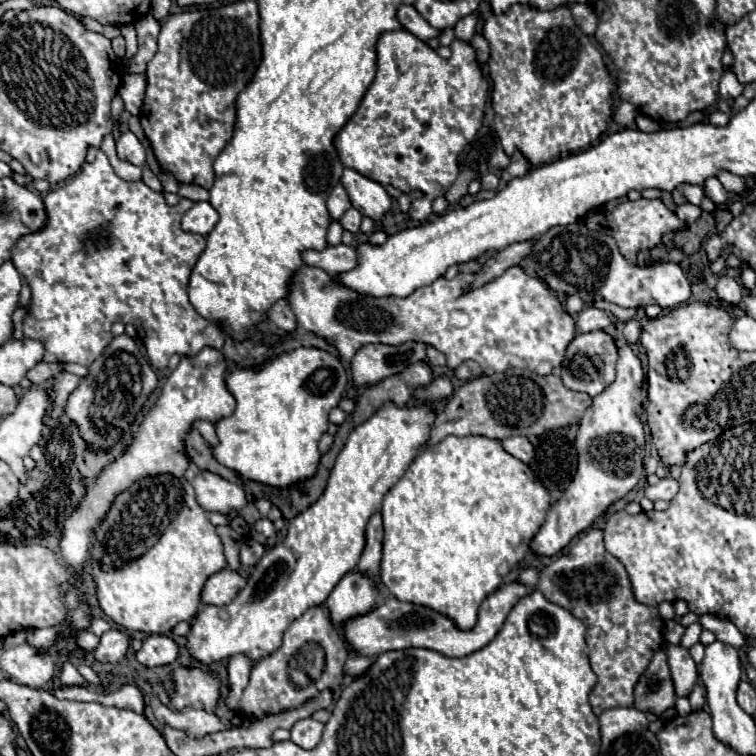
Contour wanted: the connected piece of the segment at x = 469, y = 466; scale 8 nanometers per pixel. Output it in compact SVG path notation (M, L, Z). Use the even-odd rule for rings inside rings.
M450 435L438 445L424 447L382 501L386 547L382 543L380 583L396 599L430 607L468 631L476 623L480 603L528 553L528 543L546 521L548 507L548 491L530 475L528 465L502 449L500 441Z

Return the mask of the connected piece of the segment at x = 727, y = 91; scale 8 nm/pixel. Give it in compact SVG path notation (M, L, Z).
M732 71L724 73L720 79L720 95L726 99L736 99L742 93L742 83L734 77Z

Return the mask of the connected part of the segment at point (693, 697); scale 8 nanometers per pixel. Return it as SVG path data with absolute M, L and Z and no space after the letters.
M696 683L694 685L694 689L690 691L690 695L688 695L688 699L690 699L690 705L692 705L692 709L694 711L698 711L698 709L702 709L704 707L704 703L706 703L706 691L704 691L704 687L700 685L700 683Z

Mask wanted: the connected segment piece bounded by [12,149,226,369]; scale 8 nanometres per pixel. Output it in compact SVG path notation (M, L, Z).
M100 149L98 155L96 155L96 161L94 163L84 163L80 173L74 175L72 181L68 181L64 187L60 189L54 189L50 191L46 197L44 197L44 203L46 203L46 211L48 211L48 219L46 219L46 227L42 231L36 231L36 233L30 233L26 237L22 237L16 245L14 245L14 251L12 251L12 263L14 267L18 269L18 273L22 277L26 277L30 289L32 289L32 303L30 303L30 309L24 317L24 337L28 339L38 339L42 345L44 345L44 357L42 361L46 363L78 363L78 365L90 365L96 357L102 355L102 349L110 343L112 339L112 323L114 321L122 321L122 323L132 323L134 327L142 329L144 331L144 339L146 339L146 355L148 355L148 361L154 369L166 369L168 367L168 359L170 355L178 353L178 355L196 355L198 351L202 351L204 347L212 347L212 349L222 349L224 341L226 341L226 333L222 329L218 329L218 325L206 321L202 315L196 313L196 309L192 307L192 303L188 301L188 277L190 277L190 271L194 267L194 263L198 261L200 253L204 251L206 247L206 239L204 237L198 237L198 235L192 235L192 233L184 233L182 227L180 227L180 219L182 219L182 213L186 213L186 209L190 209L190 205L194 205L190 199L180 199L178 205L174 207L168 207L166 201L164 201L164 193L156 193L152 191L150 187L146 187L142 181L134 181L134 183L128 183L124 179L120 179L106 153Z

